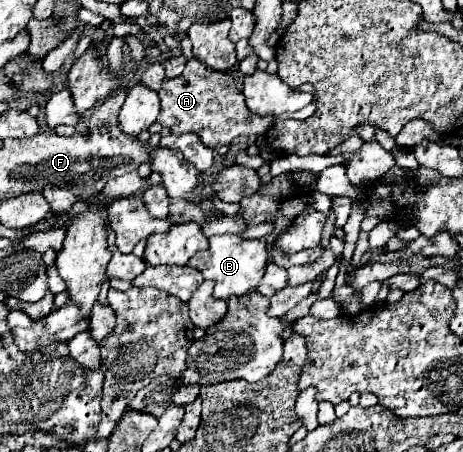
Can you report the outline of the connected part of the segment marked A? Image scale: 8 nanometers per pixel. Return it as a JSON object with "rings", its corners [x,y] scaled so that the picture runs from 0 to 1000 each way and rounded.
{"rings":[[[410,131],[402,139],[402,153],[389,170],[354,175],[341,210],[350,223],[350,241],[341,254],[346,277],[363,281],[376,299],[406,290],[428,294],[432,312],[458,330],[497,321],[501,308],[514,299],[570,299],[587,272],[579,268],[579,259],[544,259],[544,250],[536,250],[527,210],[492,162],[449,153],[423,131]]]}

